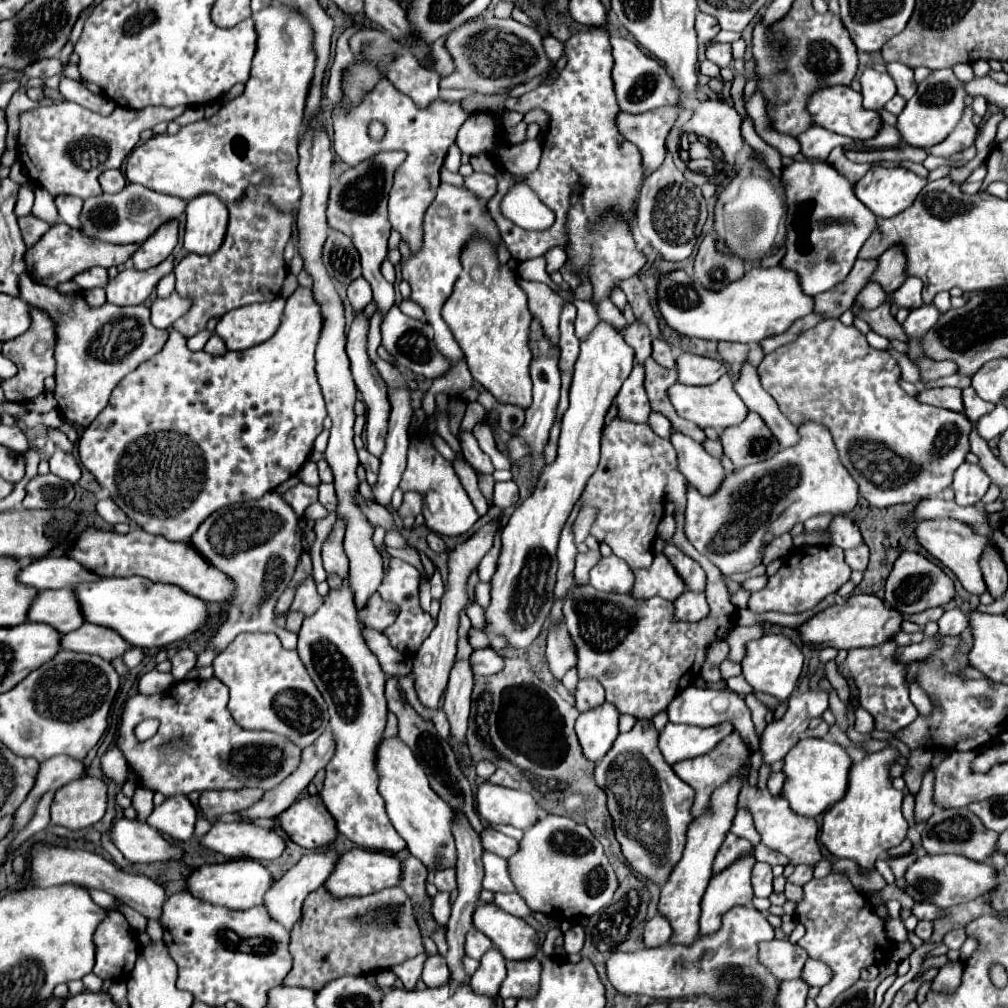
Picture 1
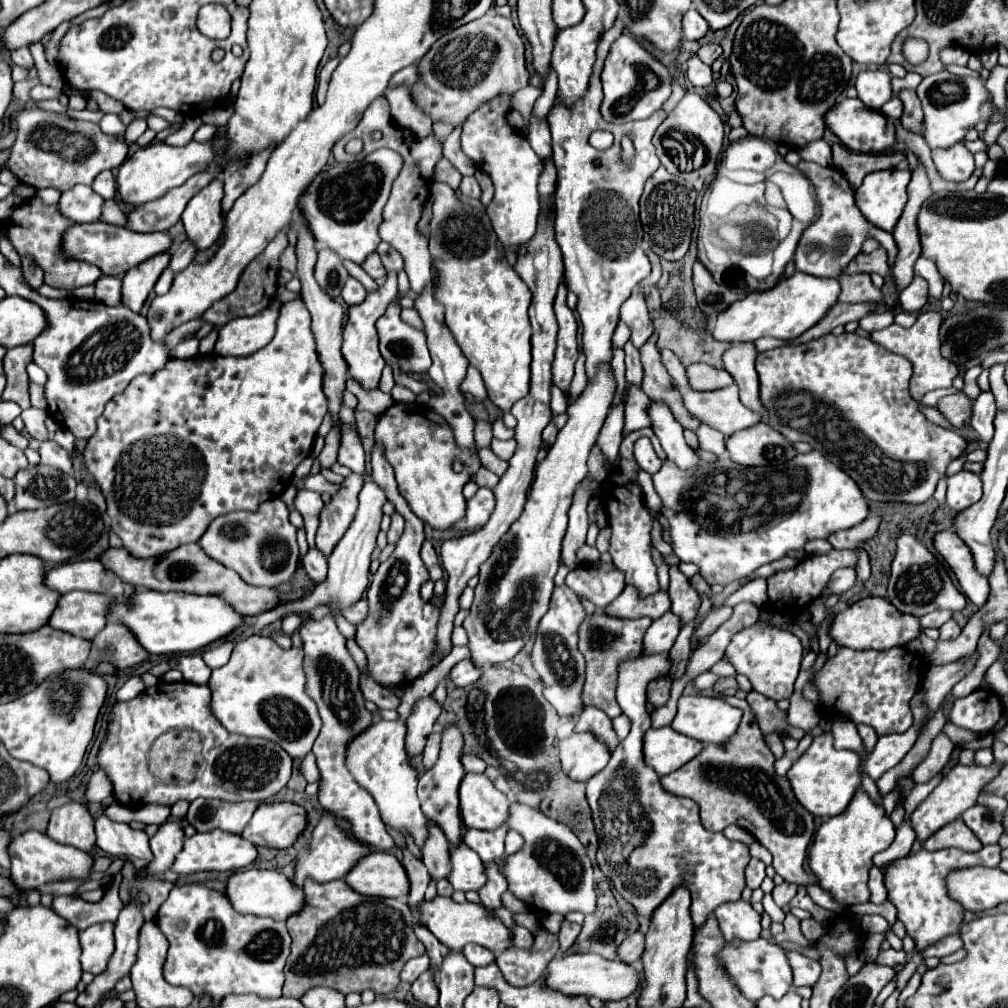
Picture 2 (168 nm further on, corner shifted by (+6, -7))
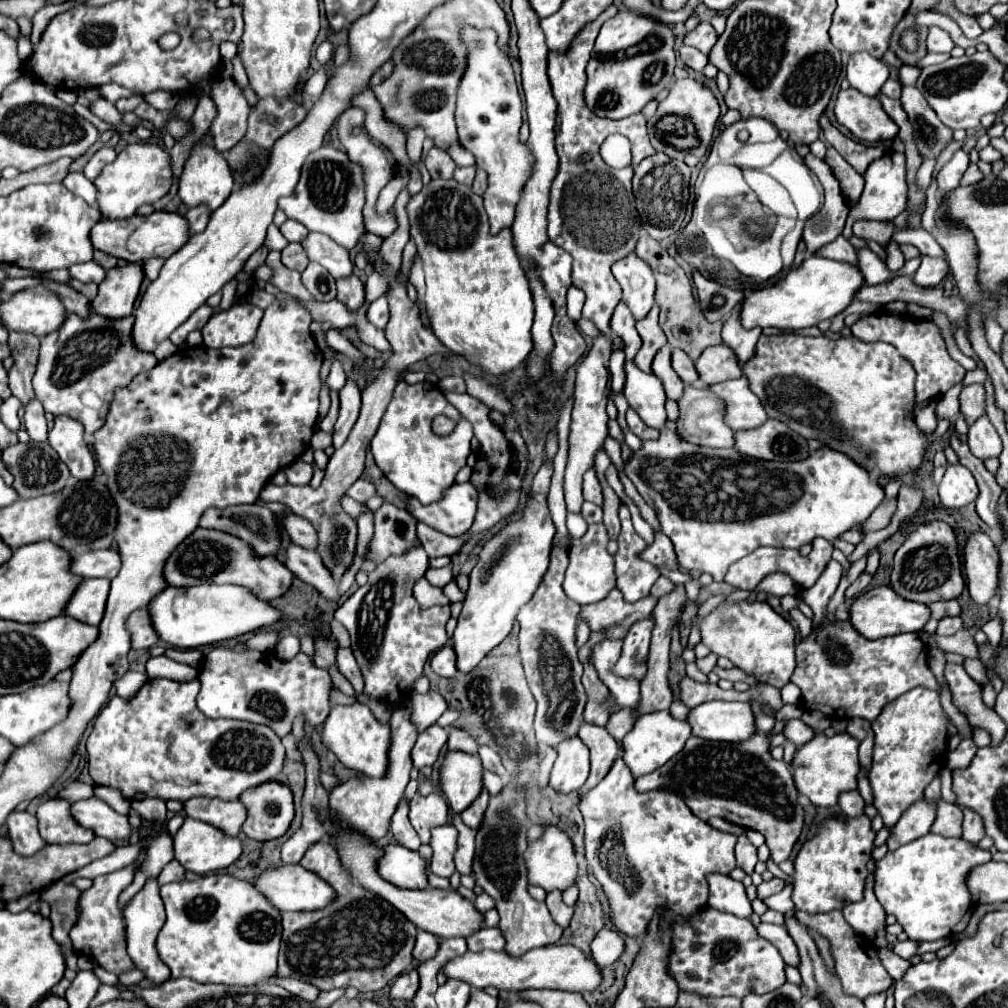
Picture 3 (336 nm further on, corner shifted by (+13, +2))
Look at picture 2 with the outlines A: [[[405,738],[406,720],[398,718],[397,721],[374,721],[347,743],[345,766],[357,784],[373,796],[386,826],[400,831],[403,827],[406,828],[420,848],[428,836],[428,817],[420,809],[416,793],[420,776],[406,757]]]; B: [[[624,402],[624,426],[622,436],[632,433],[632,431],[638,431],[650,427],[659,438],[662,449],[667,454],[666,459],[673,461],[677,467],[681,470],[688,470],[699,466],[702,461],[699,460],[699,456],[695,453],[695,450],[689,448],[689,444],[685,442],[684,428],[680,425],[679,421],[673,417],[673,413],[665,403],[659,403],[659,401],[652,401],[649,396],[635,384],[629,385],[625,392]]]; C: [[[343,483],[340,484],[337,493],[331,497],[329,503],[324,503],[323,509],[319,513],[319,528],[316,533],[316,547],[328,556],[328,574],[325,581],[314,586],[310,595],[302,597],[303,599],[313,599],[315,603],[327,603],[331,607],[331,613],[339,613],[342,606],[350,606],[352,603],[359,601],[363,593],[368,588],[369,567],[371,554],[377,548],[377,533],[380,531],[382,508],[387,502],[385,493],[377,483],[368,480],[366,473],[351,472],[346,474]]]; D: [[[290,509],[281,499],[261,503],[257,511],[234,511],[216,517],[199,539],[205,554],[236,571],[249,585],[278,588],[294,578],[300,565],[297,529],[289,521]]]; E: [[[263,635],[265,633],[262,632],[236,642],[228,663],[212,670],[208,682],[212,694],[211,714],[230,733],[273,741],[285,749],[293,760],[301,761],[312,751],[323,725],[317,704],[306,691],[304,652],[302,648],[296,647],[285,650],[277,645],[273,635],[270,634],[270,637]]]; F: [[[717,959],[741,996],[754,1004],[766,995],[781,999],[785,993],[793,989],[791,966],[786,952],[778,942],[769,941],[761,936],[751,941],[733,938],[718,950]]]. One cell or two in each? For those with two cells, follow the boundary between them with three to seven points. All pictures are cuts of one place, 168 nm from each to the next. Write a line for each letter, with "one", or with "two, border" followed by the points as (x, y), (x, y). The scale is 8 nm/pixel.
A: one
B: two, border (650, 400), (645, 408), (650, 426)
C: two, border (368, 480), (358, 492), (357, 508), (354, 517), (328, 556)
D: one
E: one
F: one

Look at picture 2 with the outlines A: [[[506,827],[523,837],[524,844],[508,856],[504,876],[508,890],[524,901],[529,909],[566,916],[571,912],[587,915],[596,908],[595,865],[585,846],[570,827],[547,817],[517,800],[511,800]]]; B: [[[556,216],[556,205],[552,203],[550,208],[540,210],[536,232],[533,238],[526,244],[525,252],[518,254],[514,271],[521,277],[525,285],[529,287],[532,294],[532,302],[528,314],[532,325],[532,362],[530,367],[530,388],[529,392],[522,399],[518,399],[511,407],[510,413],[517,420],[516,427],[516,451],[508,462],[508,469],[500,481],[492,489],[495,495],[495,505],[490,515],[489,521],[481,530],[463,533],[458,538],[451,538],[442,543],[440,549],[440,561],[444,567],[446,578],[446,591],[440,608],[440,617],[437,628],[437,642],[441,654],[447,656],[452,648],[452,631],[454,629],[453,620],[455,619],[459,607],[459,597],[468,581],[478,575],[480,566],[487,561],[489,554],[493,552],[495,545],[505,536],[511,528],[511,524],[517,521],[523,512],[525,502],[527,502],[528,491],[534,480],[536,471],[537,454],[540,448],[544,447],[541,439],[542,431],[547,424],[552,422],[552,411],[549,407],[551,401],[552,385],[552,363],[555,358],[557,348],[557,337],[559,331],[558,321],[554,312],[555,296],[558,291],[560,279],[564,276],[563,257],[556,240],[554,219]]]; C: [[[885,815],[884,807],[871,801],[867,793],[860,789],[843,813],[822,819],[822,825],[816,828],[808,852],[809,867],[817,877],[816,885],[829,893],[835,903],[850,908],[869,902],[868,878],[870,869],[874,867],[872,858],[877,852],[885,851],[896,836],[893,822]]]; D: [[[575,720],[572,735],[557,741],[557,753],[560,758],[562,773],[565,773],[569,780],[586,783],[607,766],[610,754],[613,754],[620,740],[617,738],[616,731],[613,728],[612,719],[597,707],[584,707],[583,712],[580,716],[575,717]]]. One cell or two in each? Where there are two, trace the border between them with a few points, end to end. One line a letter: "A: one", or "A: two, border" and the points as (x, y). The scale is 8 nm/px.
A: one
B: one
C: one
D: two, border (574, 732), (588, 732), (593, 735), (605, 745), (609, 754)

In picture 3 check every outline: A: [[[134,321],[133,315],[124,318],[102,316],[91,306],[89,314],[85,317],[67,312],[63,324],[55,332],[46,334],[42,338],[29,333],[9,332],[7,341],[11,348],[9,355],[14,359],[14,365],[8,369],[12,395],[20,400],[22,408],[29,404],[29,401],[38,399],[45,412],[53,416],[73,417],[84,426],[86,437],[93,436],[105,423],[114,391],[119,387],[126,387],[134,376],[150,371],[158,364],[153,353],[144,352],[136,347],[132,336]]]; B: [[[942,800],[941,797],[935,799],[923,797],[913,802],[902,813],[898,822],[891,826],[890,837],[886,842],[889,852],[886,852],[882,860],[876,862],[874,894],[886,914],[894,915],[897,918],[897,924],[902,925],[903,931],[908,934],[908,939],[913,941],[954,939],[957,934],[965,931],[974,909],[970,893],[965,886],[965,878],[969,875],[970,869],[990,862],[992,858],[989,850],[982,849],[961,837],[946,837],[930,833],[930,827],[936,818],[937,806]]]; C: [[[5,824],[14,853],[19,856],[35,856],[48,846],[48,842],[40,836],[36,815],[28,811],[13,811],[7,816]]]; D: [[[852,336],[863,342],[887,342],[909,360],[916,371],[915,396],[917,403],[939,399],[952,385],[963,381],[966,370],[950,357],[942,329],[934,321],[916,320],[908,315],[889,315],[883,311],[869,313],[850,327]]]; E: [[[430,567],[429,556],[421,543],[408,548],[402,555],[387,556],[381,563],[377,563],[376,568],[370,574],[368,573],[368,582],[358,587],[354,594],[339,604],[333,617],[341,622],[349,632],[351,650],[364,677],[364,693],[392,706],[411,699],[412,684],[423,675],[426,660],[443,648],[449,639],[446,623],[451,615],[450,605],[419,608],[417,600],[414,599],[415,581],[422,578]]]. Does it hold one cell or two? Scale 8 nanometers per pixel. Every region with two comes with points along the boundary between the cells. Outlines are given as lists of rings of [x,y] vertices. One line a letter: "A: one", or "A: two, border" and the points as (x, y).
A: two, border (41, 338), (38, 343), (38, 352), (32, 377), (32, 389), (35, 398)
B: two, border (929, 833), (909, 841), (889, 851)
C: one
D: one
E: one

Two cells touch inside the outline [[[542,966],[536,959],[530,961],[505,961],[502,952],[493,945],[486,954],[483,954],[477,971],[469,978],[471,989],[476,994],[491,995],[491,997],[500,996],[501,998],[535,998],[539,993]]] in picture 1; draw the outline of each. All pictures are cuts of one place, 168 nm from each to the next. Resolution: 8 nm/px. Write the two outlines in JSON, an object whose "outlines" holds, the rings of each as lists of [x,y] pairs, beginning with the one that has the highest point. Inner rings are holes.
{"outlines":[[[[493,945],[483,954],[477,971],[469,978],[471,989],[476,994],[497,997],[503,979],[506,977],[506,961],[502,952]]],[[[536,959],[530,961],[506,961],[506,977],[501,983],[501,998],[535,998],[539,993],[542,966]]]]}

